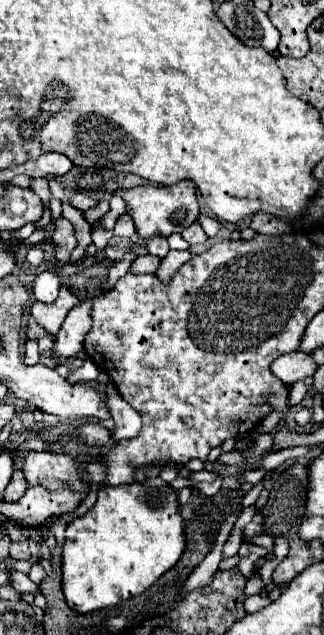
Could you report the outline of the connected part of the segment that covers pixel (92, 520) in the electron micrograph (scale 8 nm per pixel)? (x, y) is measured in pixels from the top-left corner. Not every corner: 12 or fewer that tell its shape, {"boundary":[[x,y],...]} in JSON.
{"boundary":[[103,487],[65,529],[63,595],[93,613],[185,551],[175,491]]}

